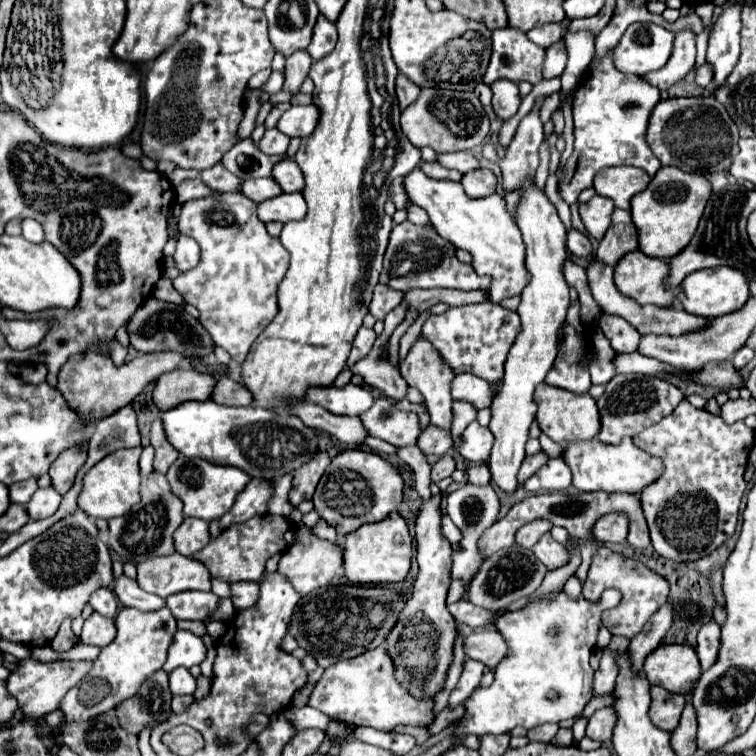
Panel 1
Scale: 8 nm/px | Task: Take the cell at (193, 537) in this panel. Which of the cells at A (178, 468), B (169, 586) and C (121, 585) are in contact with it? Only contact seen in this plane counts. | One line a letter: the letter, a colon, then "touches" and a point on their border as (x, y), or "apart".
A: touches (197, 518)
B: touches (182, 554)
C: apart

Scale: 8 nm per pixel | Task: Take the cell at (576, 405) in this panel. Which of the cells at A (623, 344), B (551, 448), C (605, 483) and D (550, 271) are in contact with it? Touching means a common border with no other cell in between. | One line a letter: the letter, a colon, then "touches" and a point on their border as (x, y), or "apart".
A: apart
B: touches (551, 438)
C: touches (580, 439)
D: touches (534, 400)

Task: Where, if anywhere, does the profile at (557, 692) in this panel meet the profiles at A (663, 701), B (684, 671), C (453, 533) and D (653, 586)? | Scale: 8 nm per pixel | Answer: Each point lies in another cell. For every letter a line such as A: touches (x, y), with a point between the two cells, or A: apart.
A: apart
B: apart
C: apart
D: touches (608, 608)

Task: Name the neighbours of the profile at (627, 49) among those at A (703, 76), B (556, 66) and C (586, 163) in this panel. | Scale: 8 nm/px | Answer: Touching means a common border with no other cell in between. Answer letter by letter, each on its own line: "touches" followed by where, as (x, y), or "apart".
A: apart
B: apart
C: touches (622, 70)

